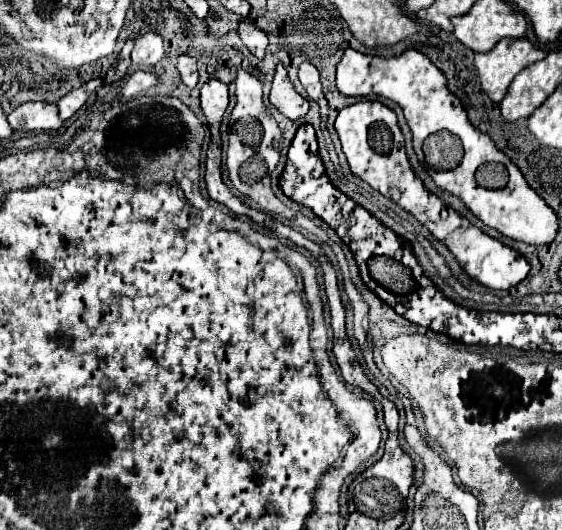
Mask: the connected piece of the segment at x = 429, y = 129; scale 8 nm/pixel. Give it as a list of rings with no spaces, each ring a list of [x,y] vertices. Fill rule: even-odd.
[[[348,48],[336,70],[336,86],[346,96],[384,96],[402,106],[406,122],[414,138],[430,138],[438,134],[438,146],[430,146],[424,152],[424,162],[434,170],[452,170],[456,162],[462,162],[462,140],[454,138],[450,128],[458,126],[458,114],[466,114],[462,102],[448,90],[446,76],[418,50],[406,50],[402,56],[380,58],[368,56],[354,48]]]

